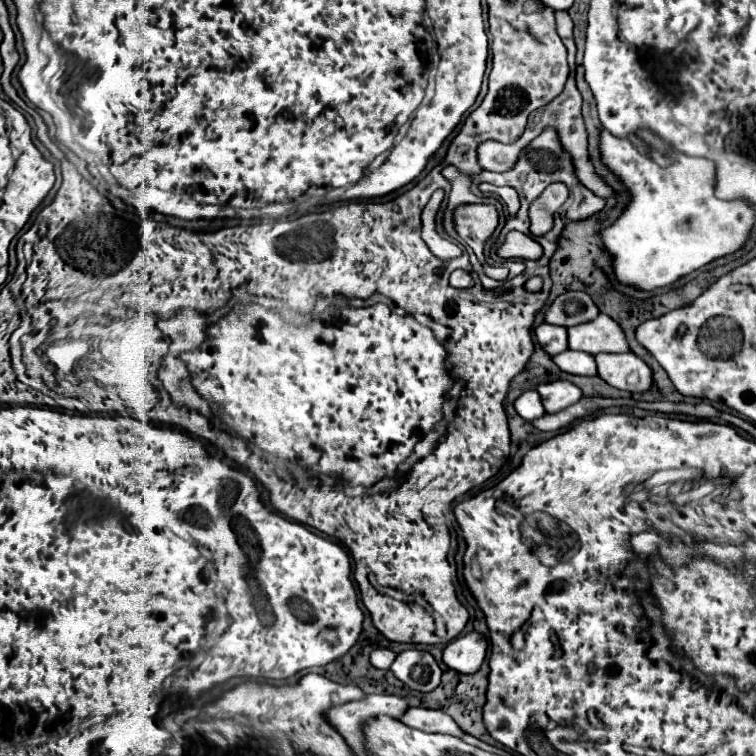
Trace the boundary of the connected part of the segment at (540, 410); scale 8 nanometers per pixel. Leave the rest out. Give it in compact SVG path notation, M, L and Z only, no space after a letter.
M535 390L523 392L523 394L517 398L517 402L515 402L515 410L517 410L519 416L525 418L525 420L537 420L539 416L545 414L541 396L539 396L539 392L535 392Z

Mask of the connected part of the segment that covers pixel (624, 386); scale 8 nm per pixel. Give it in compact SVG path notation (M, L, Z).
M633 352L597 354L599 376L613 388L643 394L653 386L653 370Z

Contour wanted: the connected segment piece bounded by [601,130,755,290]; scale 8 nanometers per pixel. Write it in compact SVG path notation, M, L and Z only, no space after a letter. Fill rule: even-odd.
M607 130L601 132L601 156L603 164L609 166L629 188L631 192L631 202L621 214L621 218L609 226L607 230L601 232L601 242L603 248L613 254L613 270L619 282L641 288L641 290L651 290L651 288L661 288L677 278L691 274L693 270L699 270L701 266L709 264L715 258L727 256L739 248L749 238L749 232L755 224L755 212L751 210L749 202L745 200L719 200L713 192L713 176L715 176L715 166L713 162L705 158L689 158L689 156L679 156L675 154L675 162L669 168L661 168L655 164L651 158L639 154L629 140L621 140L611 136Z

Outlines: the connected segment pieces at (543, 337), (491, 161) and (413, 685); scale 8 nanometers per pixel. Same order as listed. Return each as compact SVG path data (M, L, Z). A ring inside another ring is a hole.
M543 322L541 326L535 328L535 336L541 348L551 356L567 350L567 330L563 326L551 326Z
M485 140L485 144L481 144L477 148L477 158L479 158L479 166L483 170L507 172L513 168L511 144L501 144L497 140Z
M403 650L391 664L393 674L411 690L431 692L439 686L443 670L429 652Z

